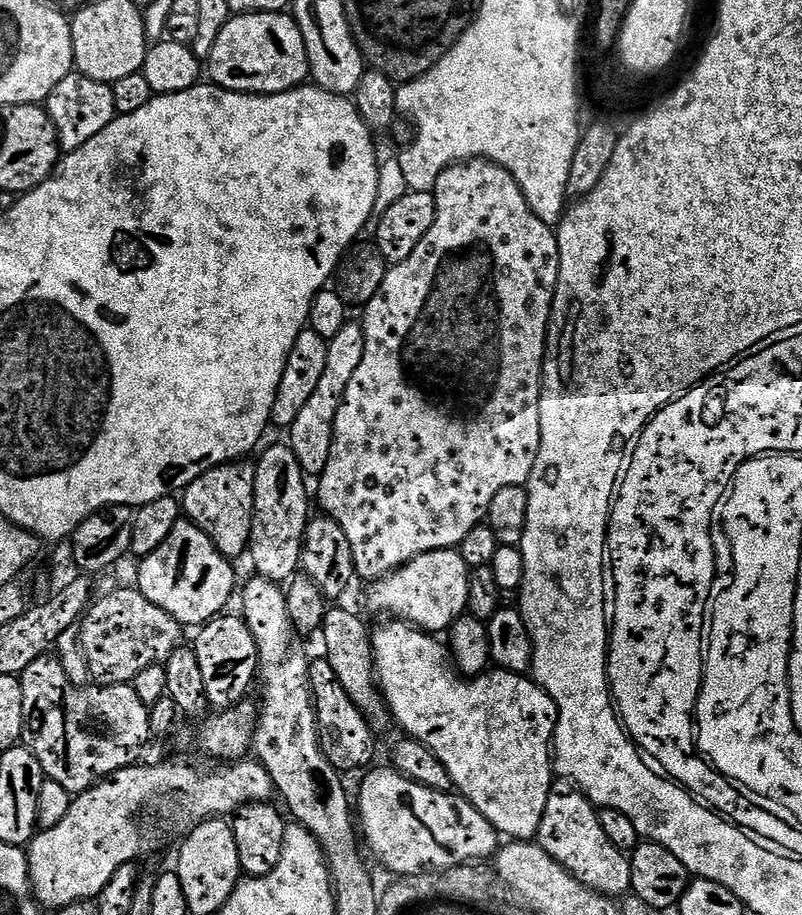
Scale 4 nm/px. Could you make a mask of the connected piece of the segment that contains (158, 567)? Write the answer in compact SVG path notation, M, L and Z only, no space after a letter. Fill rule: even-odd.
M181 518L170 534L167 535L166 540L153 553L139 561L140 573L134 580L135 587L139 588L143 596L150 598L150 602L154 602L154 606L166 610L166 614L173 616L180 625L196 624L195 626L203 626L224 612L220 606L221 556L223 554L219 552L218 546L198 525L187 518Z

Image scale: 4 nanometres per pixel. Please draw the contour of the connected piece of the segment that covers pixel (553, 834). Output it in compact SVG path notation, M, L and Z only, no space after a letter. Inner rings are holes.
M553 779L552 789L546 798L546 810L542 814L538 843L588 888L620 898L632 887L632 862L626 852L608 837L599 815L596 805L571 780Z

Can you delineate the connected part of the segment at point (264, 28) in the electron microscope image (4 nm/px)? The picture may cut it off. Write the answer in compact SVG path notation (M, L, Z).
M246 12L233 15L222 26L214 50L206 57L206 72L211 83L231 92L253 92L273 96L299 88L309 79L306 42L298 30L295 16L282 12Z

